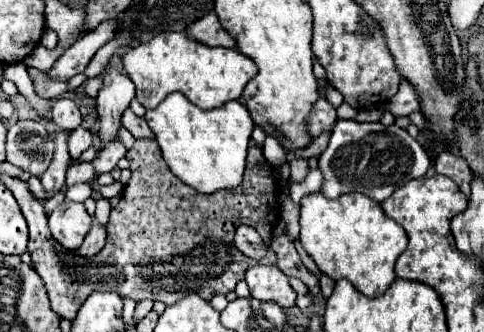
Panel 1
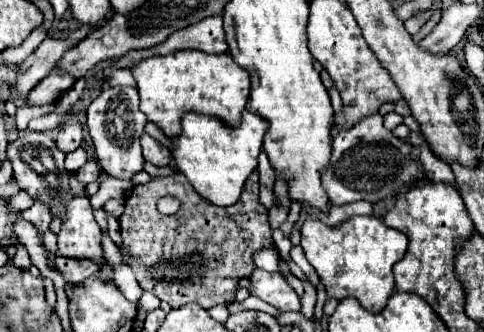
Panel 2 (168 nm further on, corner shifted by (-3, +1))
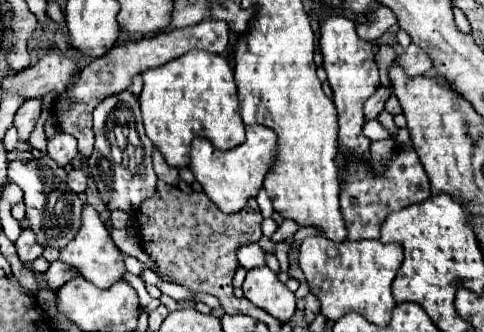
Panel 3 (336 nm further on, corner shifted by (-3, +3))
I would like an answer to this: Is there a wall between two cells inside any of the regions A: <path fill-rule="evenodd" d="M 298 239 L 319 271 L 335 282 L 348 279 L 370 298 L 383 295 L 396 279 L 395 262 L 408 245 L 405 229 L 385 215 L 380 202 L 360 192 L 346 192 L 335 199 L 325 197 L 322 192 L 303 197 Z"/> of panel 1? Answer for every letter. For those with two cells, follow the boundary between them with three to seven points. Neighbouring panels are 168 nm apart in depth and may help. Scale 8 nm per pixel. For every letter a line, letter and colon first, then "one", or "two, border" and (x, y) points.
A: one

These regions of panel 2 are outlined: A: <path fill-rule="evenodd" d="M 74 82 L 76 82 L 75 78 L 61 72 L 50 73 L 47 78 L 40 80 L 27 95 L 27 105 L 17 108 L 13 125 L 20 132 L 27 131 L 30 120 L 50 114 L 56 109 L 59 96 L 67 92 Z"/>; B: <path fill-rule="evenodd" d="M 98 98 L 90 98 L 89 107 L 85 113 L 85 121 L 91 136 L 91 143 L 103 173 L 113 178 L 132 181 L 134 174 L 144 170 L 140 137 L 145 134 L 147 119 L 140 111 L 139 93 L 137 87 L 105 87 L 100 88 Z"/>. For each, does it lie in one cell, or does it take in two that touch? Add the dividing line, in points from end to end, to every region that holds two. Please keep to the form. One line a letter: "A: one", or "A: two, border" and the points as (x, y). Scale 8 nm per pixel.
A: two, border (56, 101), (36, 106), (26, 105)
B: one

